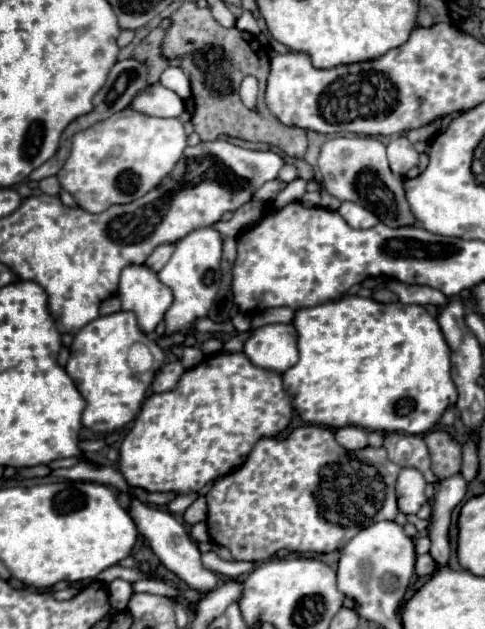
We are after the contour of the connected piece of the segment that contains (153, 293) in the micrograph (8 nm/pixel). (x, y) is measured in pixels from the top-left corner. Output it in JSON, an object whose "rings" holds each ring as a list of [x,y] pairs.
{"rings":[[[130,265],[122,271],[118,297],[122,301],[122,309],[132,311],[138,317],[138,327],[144,333],[152,333],[158,327],[158,323],[164,319],[168,307],[172,305],[172,291],[164,283],[160,283],[156,273],[146,265]]]}

